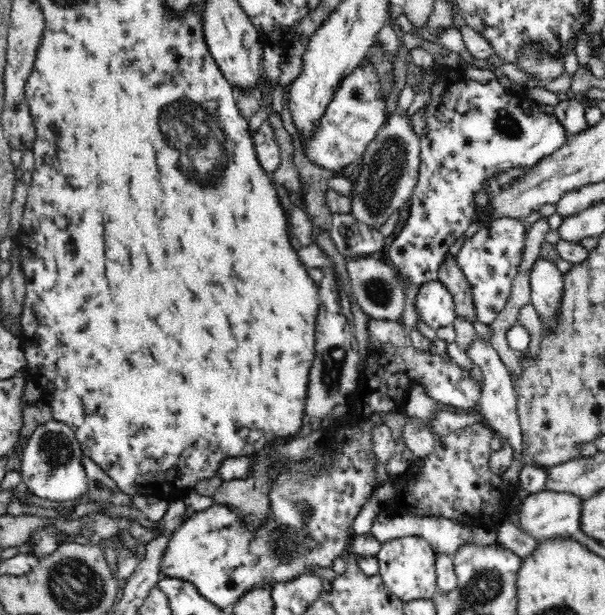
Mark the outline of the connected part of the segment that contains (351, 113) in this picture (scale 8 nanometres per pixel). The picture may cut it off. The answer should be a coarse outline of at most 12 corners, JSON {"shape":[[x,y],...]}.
{"shape":[[371,67],[343,79],[307,143],[313,165],[361,161],[387,121]]}

